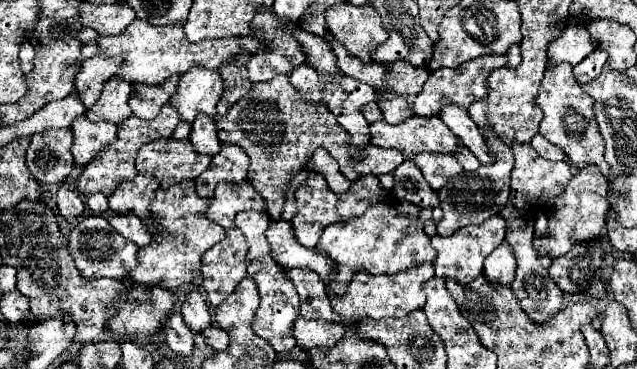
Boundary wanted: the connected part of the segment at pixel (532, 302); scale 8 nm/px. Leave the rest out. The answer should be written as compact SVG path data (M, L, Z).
M513 223L507 227L505 241L511 245L515 257L517 257L517 277L511 283L511 289L519 301L519 307L527 313L527 317L537 323L545 325L549 319L561 311L561 301L563 301L563 291L551 281L549 277L549 267L551 267L551 257L537 257L537 251L533 249L533 223Z

